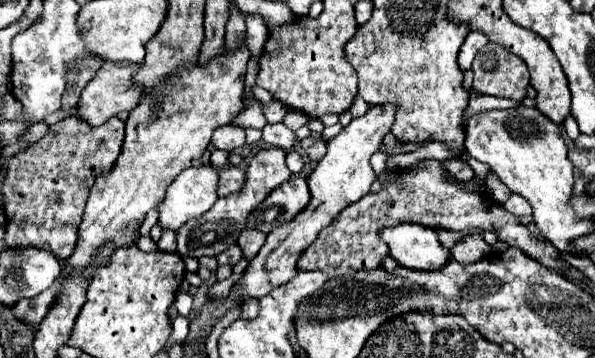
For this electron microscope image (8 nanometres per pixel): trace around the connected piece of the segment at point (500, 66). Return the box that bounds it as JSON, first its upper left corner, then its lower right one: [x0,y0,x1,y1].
[473,43,529,101]

